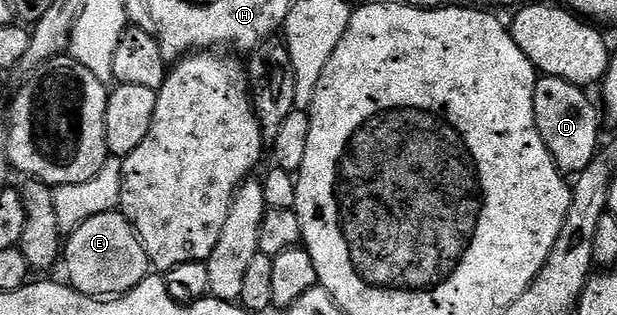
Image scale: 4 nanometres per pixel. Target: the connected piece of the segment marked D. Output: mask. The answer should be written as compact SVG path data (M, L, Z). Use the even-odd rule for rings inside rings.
M539 77L534 86L534 123L552 156L552 160L558 165L559 170L566 176L577 176L588 164L592 164L595 154L600 149L598 142L598 118L600 122L600 110L586 99L587 91L580 86L574 86L563 78Z

